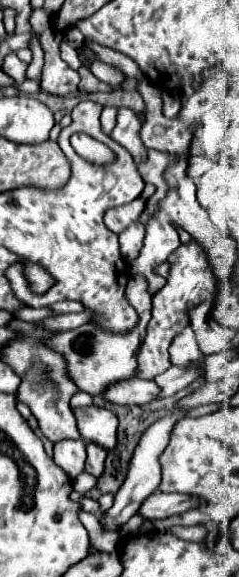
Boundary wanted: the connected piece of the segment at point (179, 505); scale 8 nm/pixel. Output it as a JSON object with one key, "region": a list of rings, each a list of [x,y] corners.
{"region":[[[154,491],[148,499],[144,499],[144,503],[138,509],[138,515],[148,519],[148,521],[154,521],[154,519],[180,515],[180,513],[184,513],[196,505],[198,505],[198,499],[194,499],[190,495]]]}

